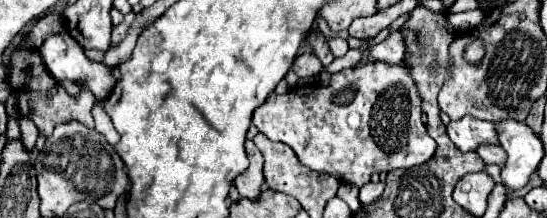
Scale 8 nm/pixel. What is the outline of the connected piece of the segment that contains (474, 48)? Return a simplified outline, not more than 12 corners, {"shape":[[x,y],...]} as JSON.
{"shape":[[481,39],[465,47],[463,59],[479,65],[485,57],[485,45]]}

